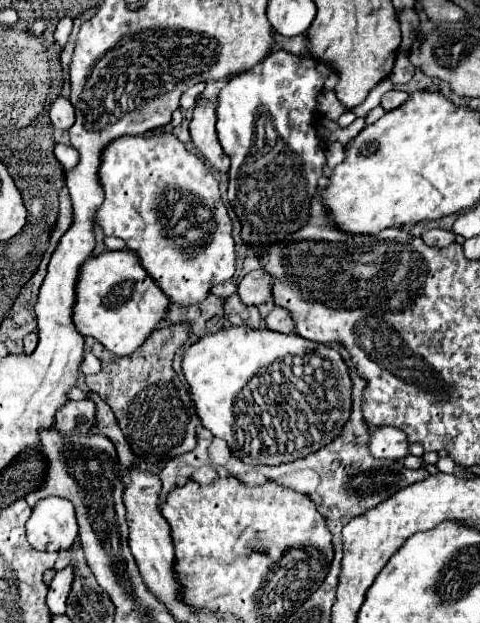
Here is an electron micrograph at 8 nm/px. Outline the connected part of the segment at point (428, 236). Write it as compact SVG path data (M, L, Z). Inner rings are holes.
M433 228L433 230L427 230L421 236L421 240L427 246L449 246L451 242L455 242L455 234L449 230L443 230L443 228Z

